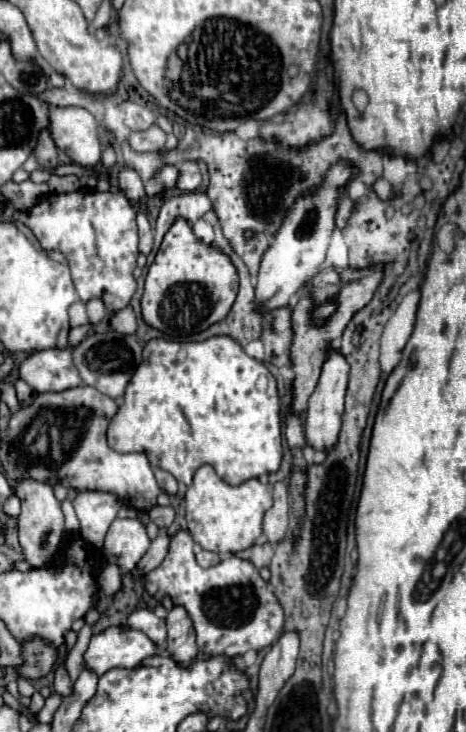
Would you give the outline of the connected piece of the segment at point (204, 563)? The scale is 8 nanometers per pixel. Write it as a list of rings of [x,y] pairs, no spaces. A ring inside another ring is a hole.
[[[197,549],[195,557],[197,557],[197,563],[199,563],[201,567],[211,567],[211,565],[215,565],[215,563],[221,559],[217,553],[205,551],[205,549]]]

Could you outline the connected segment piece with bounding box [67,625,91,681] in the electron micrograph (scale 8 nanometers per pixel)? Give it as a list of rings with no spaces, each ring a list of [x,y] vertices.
[[[85,625],[79,635],[77,635],[77,643],[75,647],[69,651],[69,657],[67,657],[67,673],[71,677],[71,681],[75,681],[79,677],[79,673],[85,669],[85,651],[87,651],[87,645],[89,645],[89,639],[91,639],[91,625]]]

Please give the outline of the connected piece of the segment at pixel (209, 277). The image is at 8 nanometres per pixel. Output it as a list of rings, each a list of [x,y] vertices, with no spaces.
[[[177,219],[147,271],[141,313],[149,327],[169,337],[183,339],[225,319],[237,297],[237,285],[237,271],[229,257],[215,247],[203,245],[195,239],[191,225],[185,223],[185,219]]]

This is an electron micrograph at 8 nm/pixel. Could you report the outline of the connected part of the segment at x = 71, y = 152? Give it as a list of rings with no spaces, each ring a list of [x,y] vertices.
[[[51,107],[51,135],[59,149],[63,149],[73,163],[93,167],[101,161],[99,123],[81,107]]]

